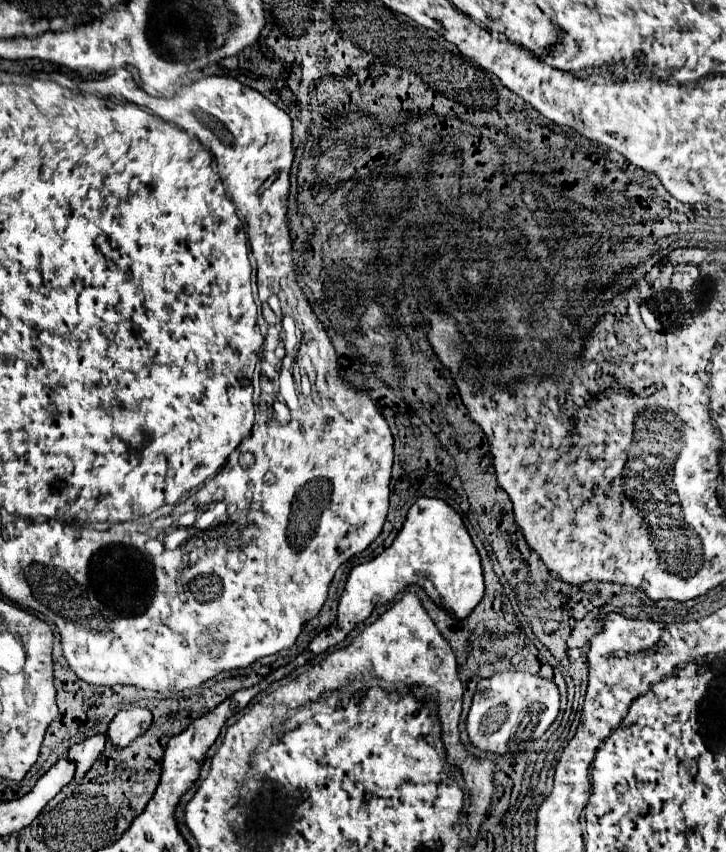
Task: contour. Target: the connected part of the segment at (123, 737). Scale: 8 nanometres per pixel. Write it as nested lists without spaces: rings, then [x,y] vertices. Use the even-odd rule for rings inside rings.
[[[147,708],[121,710],[111,720],[107,736],[115,746],[123,748],[129,742],[133,742],[137,736],[141,736],[151,726],[151,720],[153,720],[153,714]]]

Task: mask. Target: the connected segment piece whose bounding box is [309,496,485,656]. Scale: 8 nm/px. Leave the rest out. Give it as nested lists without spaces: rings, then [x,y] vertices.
[[[417,498],[417,502],[409,508],[407,520],[393,544],[377,558],[351,570],[339,600],[335,622],[311,640],[309,652],[315,656],[343,642],[345,636],[355,628],[355,624],[369,618],[375,606],[391,602],[393,596],[409,584],[419,584],[421,588],[425,588],[425,592],[433,600],[437,600],[441,608],[457,618],[469,616],[469,610],[473,610],[483,596],[485,586],[479,552],[473,546],[463,518],[439,498]]]

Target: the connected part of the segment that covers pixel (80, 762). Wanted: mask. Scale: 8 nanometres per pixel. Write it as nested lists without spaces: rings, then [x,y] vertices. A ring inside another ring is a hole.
[[[103,734],[89,736],[87,740],[73,744],[69,748],[69,760],[73,760],[77,764],[75,780],[81,780],[85,776],[85,772],[93,766],[93,762],[99,758],[103,748],[105,748],[105,736]]]

